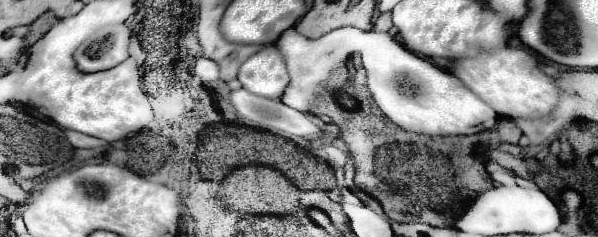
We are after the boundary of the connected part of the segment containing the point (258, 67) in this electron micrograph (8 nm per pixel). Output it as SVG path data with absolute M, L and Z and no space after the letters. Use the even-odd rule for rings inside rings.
M268 45L246 59L238 71L244 89L266 99L280 99L288 85L288 73L280 51Z

